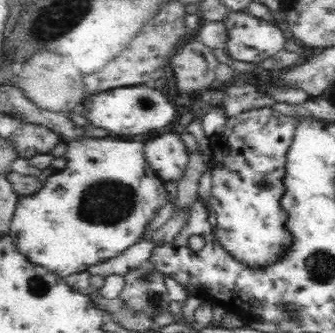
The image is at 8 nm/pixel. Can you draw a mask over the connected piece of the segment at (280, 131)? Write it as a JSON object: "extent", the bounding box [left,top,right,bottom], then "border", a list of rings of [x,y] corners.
{"extent":[208,104,297,266],"border":[[[259,104],[254,108],[247,111],[242,111],[236,116],[228,118],[226,121],[226,127],[224,131],[213,134],[209,137],[210,141],[210,162],[208,163],[211,170],[211,198],[210,203],[212,205],[211,210],[216,212],[216,231],[215,235],[218,242],[224,249],[232,253],[236,260],[249,266],[266,266],[266,264],[272,264],[273,260],[276,260],[290,244],[290,237],[283,229],[283,222],[285,219],[285,213],[280,209],[280,196],[282,196],[282,174],[284,174],[284,162],[286,162],[286,154],[288,154],[288,148],[294,138],[294,128],[297,123],[297,117],[291,116],[290,113],[284,109],[272,108],[270,105],[260,106]]]}

